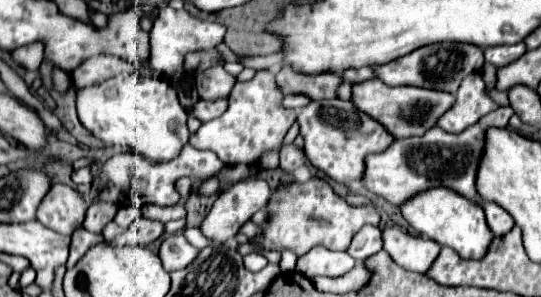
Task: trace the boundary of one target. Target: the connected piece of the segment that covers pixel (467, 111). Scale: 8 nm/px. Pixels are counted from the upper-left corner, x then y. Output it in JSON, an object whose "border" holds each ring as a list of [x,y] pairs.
{"border":[[[474,72],[462,80],[462,98],[456,100],[456,104],[438,118],[438,126],[448,132],[460,132],[468,126],[476,124],[482,116],[496,110],[498,104],[492,102],[490,96],[486,96],[484,78],[480,72]]]}

